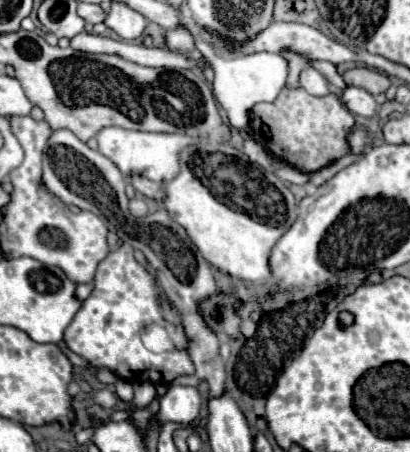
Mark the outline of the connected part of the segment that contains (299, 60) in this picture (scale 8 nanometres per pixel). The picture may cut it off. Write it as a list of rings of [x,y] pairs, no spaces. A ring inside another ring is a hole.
[[[289,49],[281,51],[281,55],[283,55],[283,57],[287,59],[287,63],[289,63],[287,87],[289,87],[289,89],[295,89],[295,87],[299,87],[299,75],[301,75],[301,71],[307,69],[307,67],[311,67],[311,59],[305,57],[305,55],[301,55],[301,53],[297,53],[297,51],[289,51]]]

